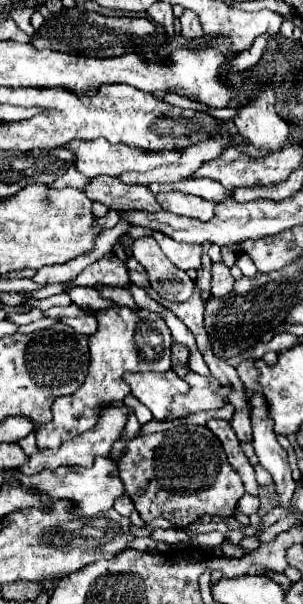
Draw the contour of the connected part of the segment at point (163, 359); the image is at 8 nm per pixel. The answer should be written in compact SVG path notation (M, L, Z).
M116 306L96 312L96 318L98 332L90 336L88 376L72 396L60 396L53 402L52 421L36 430L39 449L57 449L62 442L90 430L106 406L112 402L124 402L124 398L130 394L130 388L122 378L126 372L168 372L172 368L172 336L166 322L158 314L148 310L134 312L130 308Z

